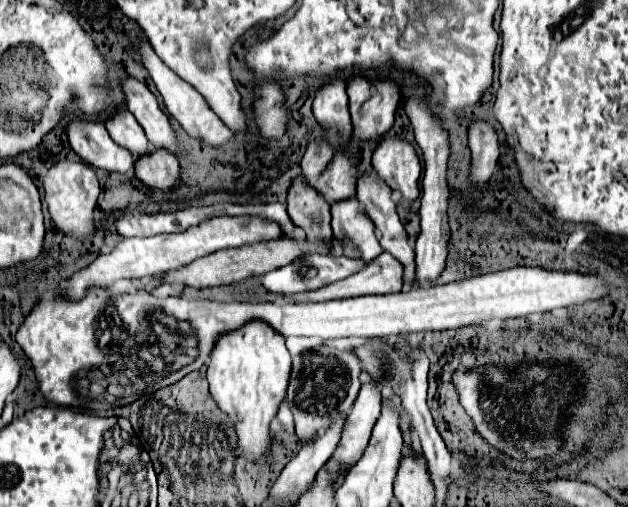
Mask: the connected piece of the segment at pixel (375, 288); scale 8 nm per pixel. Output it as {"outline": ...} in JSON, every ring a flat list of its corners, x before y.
{"outline":[[383,252,379,254,379,258,371,260,369,266,359,274,333,282,331,286,325,286,325,290,291,294,285,296,285,300,303,302,305,298,311,298,315,302,327,302,327,300,355,298,367,294,393,294,393,292,401,292,401,288,403,288,403,264,397,262,397,258,393,258,391,254]]}

